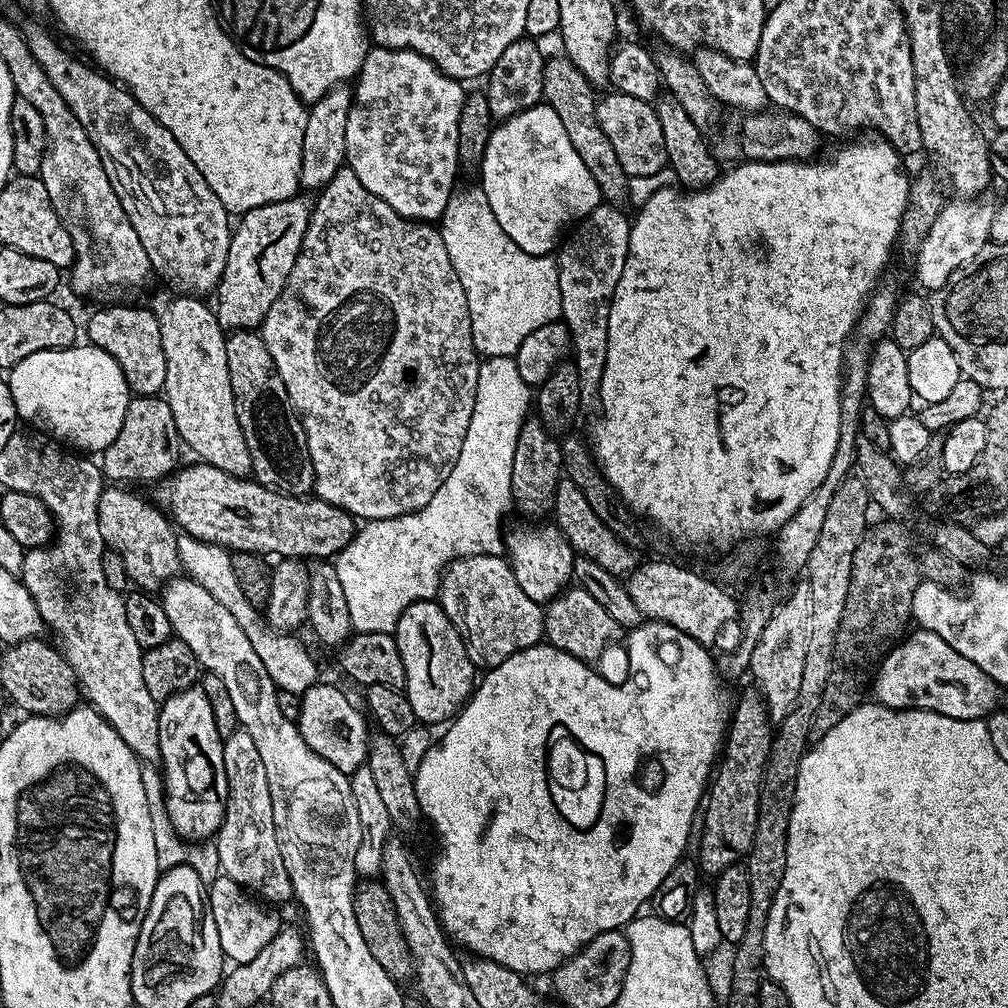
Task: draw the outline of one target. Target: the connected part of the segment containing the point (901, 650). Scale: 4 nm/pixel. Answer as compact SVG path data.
M916 630L916 633L905 635L900 643L883 657L874 677L874 696L887 708L921 708L942 714L944 718L959 720L984 720L997 711L1000 700L1001 685L982 671L970 658L962 658L950 642L942 642L938 634Z

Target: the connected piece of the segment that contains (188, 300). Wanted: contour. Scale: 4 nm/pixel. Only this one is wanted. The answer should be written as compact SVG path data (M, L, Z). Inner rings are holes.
M180 294L168 304L165 312L159 313L160 333L162 334L162 350L166 354L166 382L164 383L164 391L162 393L165 400L168 401L170 410L174 414L174 426L178 426L178 434L180 435L180 443L185 449L188 448L193 452L197 461L214 466L218 470L226 470L226 474L231 476L247 477L252 471L252 459L250 458L250 446L246 446L246 438L242 434L242 426L238 422L238 414L234 410L234 390L230 386L230 366L226 366L226 332L220 327L215 311L211 307L204 305L203 299L187 294Z

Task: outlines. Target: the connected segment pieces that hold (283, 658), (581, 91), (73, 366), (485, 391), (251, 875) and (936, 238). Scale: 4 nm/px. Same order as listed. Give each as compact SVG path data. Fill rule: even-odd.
M187 534L177 539L176 549L180 555L181 569L191 579L197 580L206 590L210 590L210 594L214 594L214 598L218 598L218 602L222 602L226 610L230 610L230 615L246 633L246 638L250 638L250 646L254 646L254 651L258 654L262 666L266 666L266 674L270 674L270 678L275 682L279 691L301 697L306 690L316 685L318 676L316 676L315 658L308 653L308 648L299 640L299 635L269 628L261 609L250 604L234 576L234 567L231 565L233 553L227 548L221 548L218 544L196 540Z
M563 54L549 55L544 62L544 100L562 118L562 127L574 150L586 162L586 170L594 174L594 182L598 182L601 197L608 202L624 202L628 200L628 175L622 170L622 162L618 162L618 154L614 154L614 146L606 136L596 117L596 102L598 99L593 85L574 66L574 62Z
M80 342L71 348L38 350L38 354L30 354L30 358L22 358L22 362L15 364L7 373L6 379L14 398L17 417L23 423L25 420L29 429L77 453L103 454L110 442L118 438L118 430L122 430L122 421L126 419L130 399L128 383L122 374L122 366L118 366L118 362L114 362L106 350L96 348L93 344Z
M489 356L487 358L481 359L480 361L480 369L478 370L478 390L476 391L476 401L474 402L474 414L470 414L470 427L466 429L466 438L462 442L462 454L458 454L458 462L454 462L454 470L450 470L450 475L446 477L446 482L442 482L442 486L438 486L438 494L434 494L434 498L430 498L430 502L426 502L426 506L422 506L422 510L418 510L417 512L411 512L410 514L406 514L405 516L399 516L398 518L390 518L389 520L370 520L367 521L357 531L356 535L353 536L352 541L348 543L344 549L334 557L334 567L336 569L336 573L338 574L338 582L342 582L342 591L346 594L346 607L350 609L350 620L352 622L353 629L356 632L391 632L395 633L396 623L398 622L398 618L402 614L402 610L406 610L406 606L410 606L414 602L418 602L419 600L436 600L438 593L440 591L440 578L444 575L445 568L448 567L449 564L452 563L453 560L461 560L464 556L504 556L506 552L506 527L504 528L504 515L507 514L508 508L513 507L512 503L512 487L510 486L510 470L514 466L514 446L518 446L518 434L522 430L522 426L524 425L524 421L529 419L530 409L534 404L534 392L525 380L522 378L521 371L518 370L518 366L516 365L515 359L510 356Z
M238 730L224 737L222 758L228 779L228 805L222 826L214 837L221 873L269 905L284 904L288 899L291 901L294 893L282 862L278 834L274 830L274 810L270 786L266 782L266 766L262 766L262 754L258 754L254 738Z
M956 198L953 199L953 204L952 201L945 203L944 209L938 214L934 226L930 226L918 254L914 257L916 276L920 279L922 287L928 288L927 290L935 290L946 286L948 280L953 279L972 261L974 254L978 254L978 250L982 250L990 243L991 223L994 222L998 208L997 205L994 206L990 201L984 199L988 198Z

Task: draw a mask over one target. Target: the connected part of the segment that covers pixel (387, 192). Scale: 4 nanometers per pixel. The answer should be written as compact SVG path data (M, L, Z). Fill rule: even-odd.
M369 47L360 75L354 81L350 118L346 118L346 167L358 174L358 182L374 198L382 198L386 206L394 206L406 219L439 221L457 187L458 118L462 118L465 95L465 85L447 76L430 58L409 48Z

